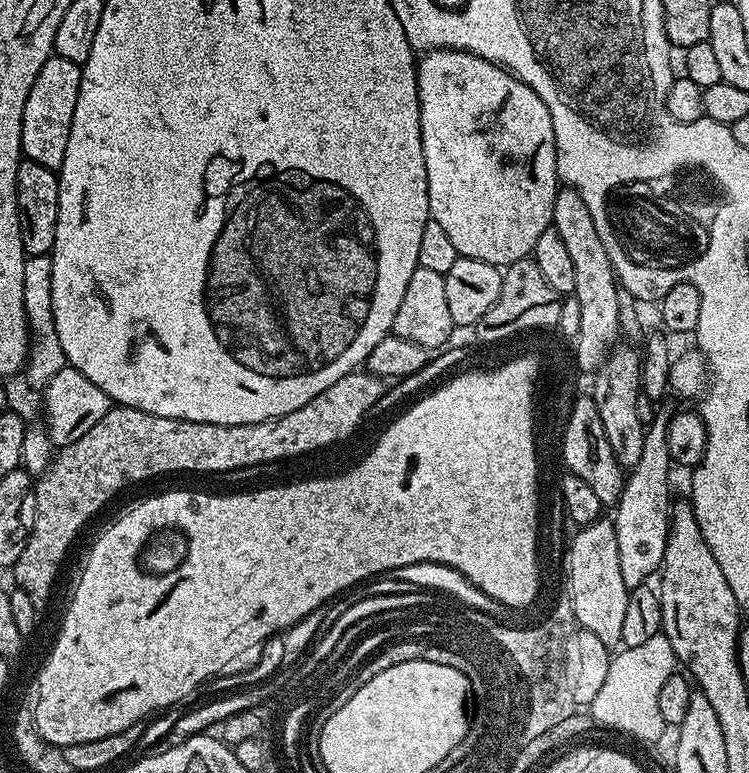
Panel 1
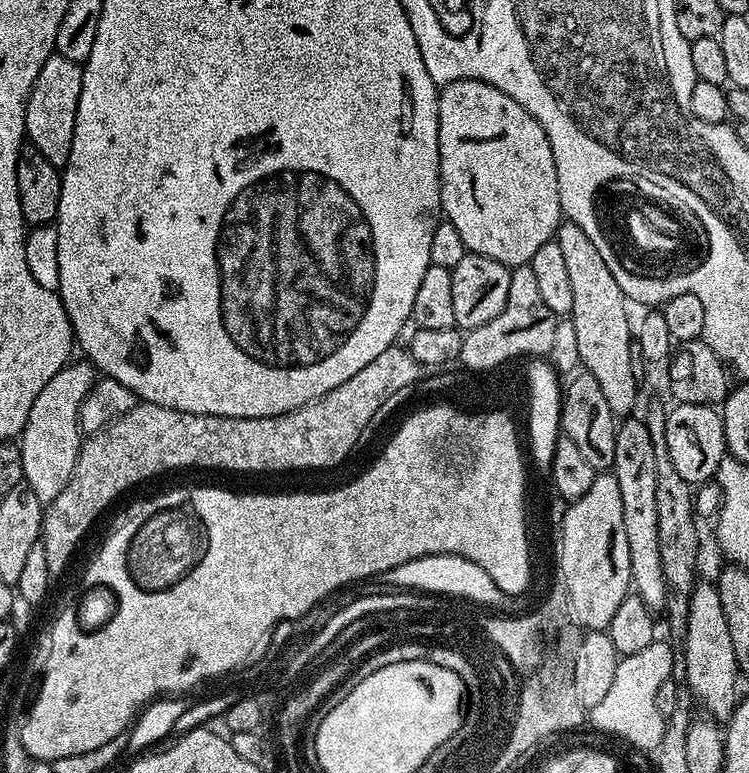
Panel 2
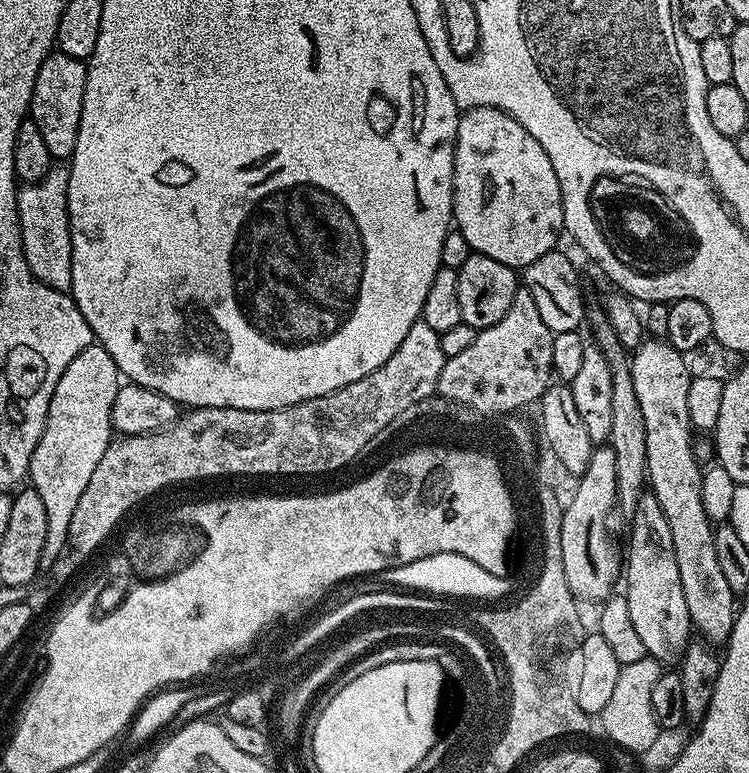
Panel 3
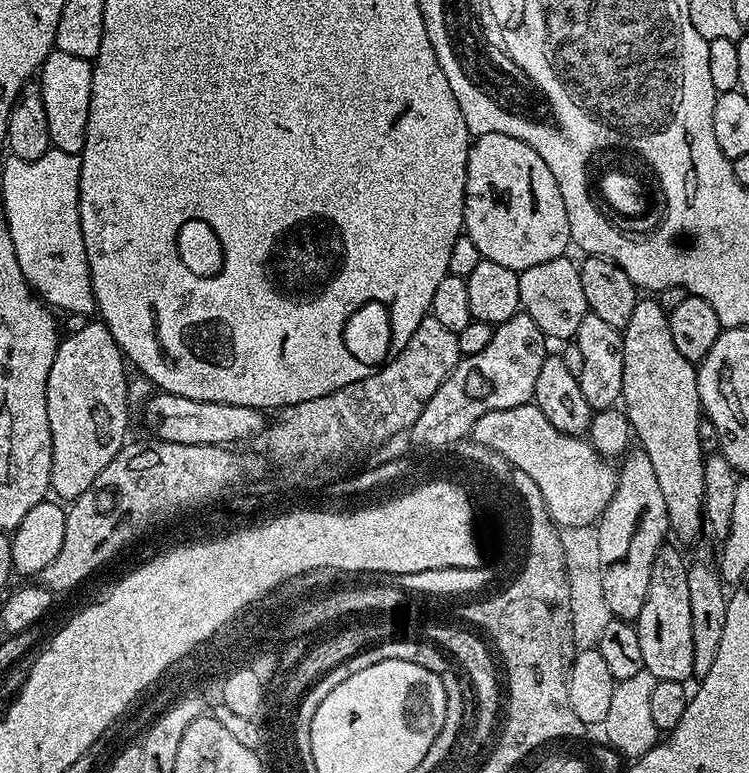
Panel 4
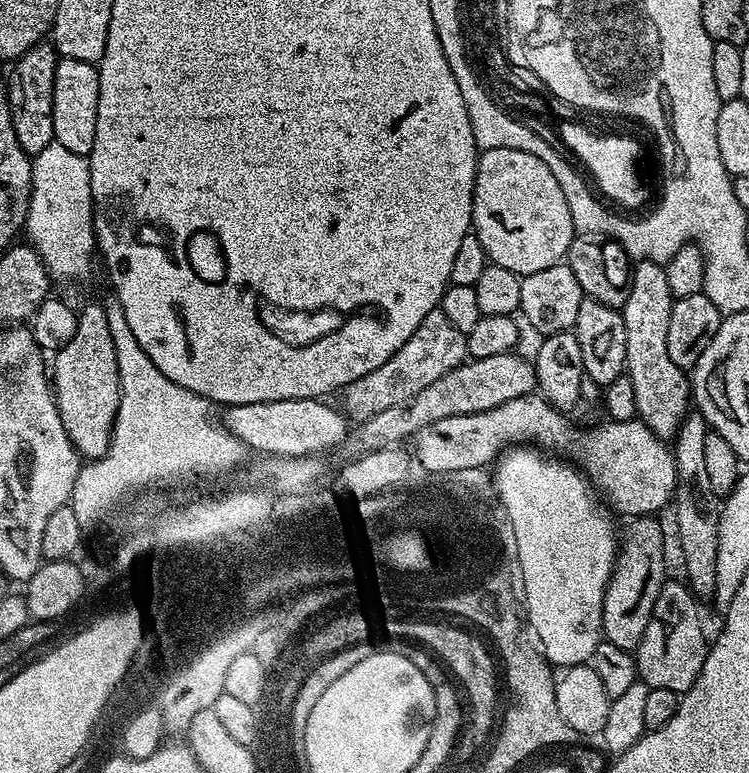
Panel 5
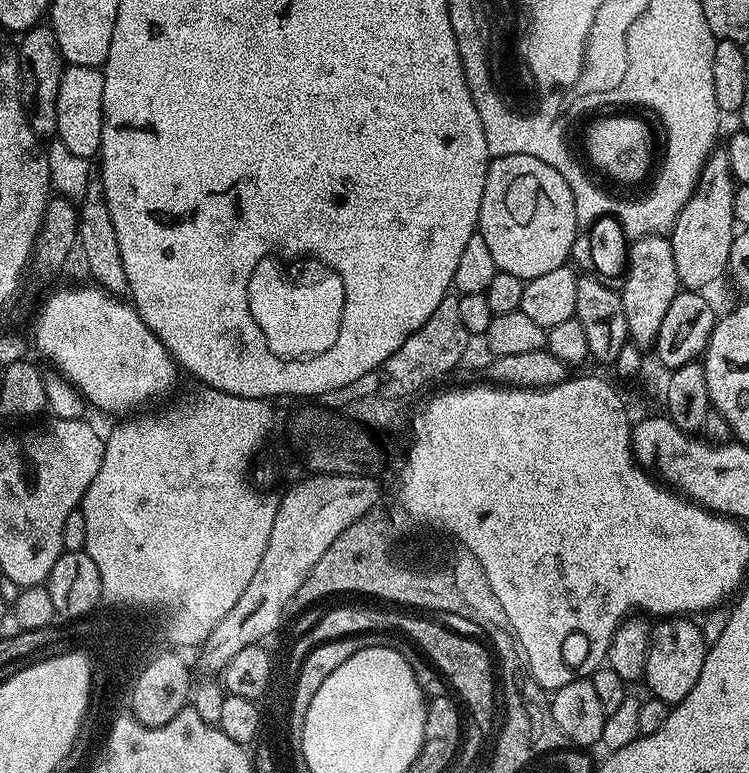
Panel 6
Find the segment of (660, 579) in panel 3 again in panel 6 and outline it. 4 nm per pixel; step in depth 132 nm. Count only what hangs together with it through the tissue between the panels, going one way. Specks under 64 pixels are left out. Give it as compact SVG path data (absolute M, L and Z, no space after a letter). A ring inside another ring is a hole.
M664 618L659 621L660 624L651 629L652 644L648 648L648 661L644 664L643 683L648 683L648 688L653 697L658 700L665 700L669 706L675 706L684 700L690 690L694 690L694 686L698 682L698 678L702 674L702 666L706 655L706 645L704 643L704 630L699 623L696 624L692 618Z

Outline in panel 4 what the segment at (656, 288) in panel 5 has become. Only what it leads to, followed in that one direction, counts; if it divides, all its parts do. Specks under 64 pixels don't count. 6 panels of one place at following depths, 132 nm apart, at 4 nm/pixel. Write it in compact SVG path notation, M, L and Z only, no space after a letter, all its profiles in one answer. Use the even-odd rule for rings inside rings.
M656 298L638 300L622 335L622 411L628 417L639 447L650 454L658 487L662 489L662 499L666 502L671 535L680 540L696 540L700 532L702 536L704 528L706 455L705 445L700 444L698 436L702 409L696 381L697 365L678 354L678 346L674 346L670 338L668 312Z

